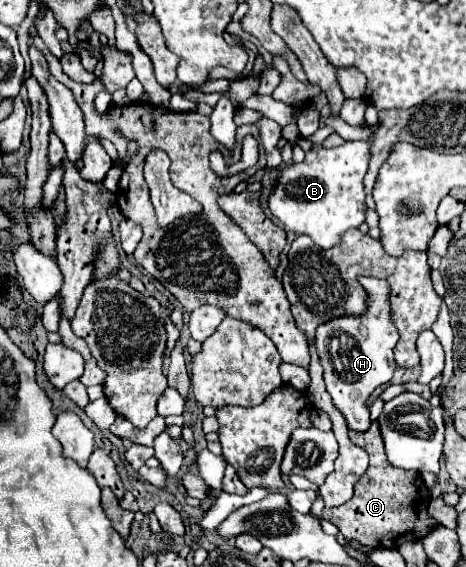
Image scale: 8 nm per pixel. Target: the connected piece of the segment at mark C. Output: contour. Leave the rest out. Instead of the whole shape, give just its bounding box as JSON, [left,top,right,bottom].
[323,423,437,549]

